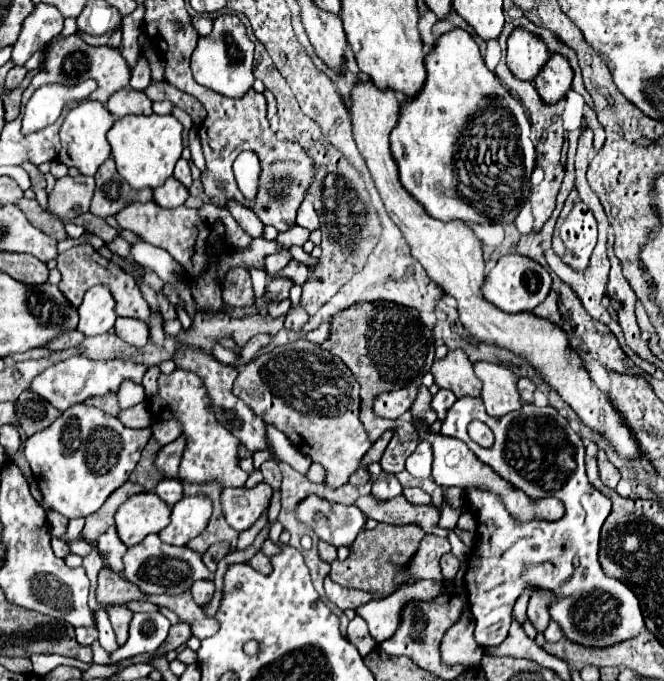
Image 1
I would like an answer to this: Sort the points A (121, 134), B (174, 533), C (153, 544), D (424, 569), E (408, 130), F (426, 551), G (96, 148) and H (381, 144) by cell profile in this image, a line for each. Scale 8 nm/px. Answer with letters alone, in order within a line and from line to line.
A
B
C
D F
E
G
H

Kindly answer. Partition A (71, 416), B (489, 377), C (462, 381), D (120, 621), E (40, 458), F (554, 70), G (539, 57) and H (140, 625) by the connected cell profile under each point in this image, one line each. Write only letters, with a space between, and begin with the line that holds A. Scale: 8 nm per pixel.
A E
B
C
D
F
G
H

